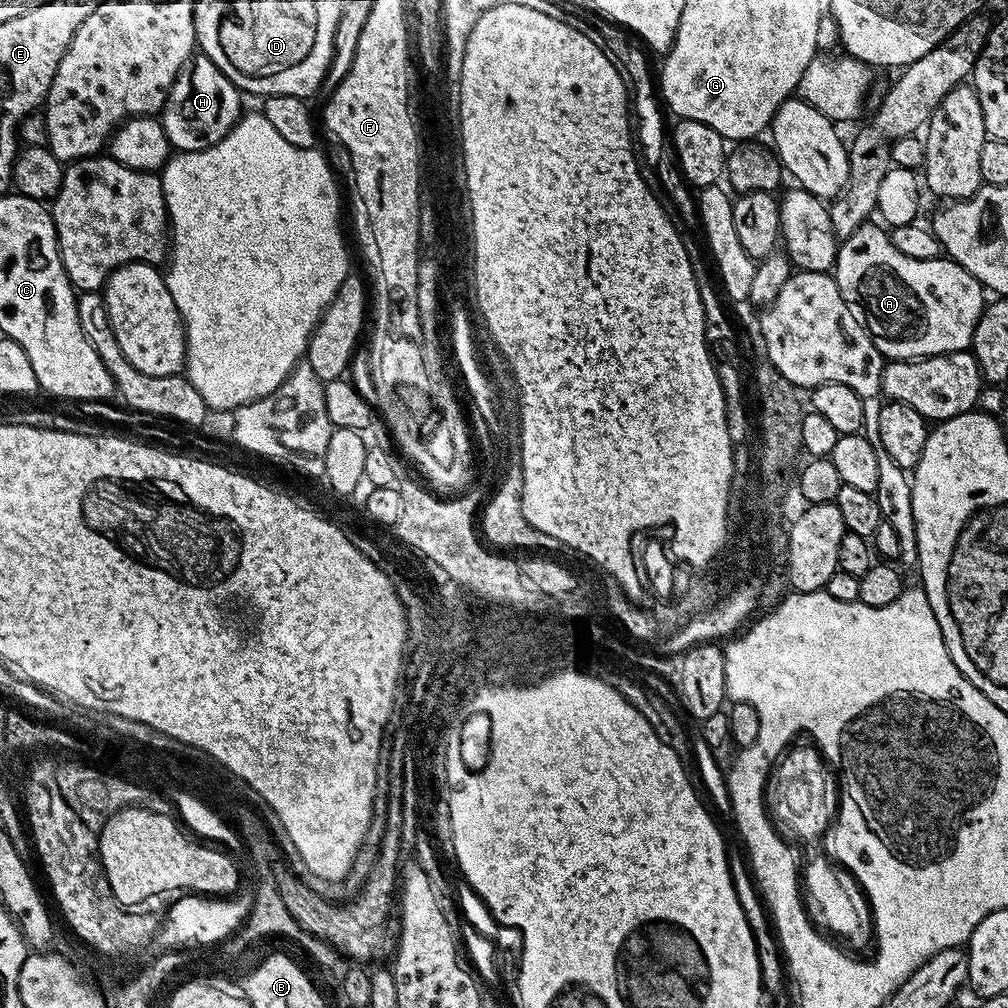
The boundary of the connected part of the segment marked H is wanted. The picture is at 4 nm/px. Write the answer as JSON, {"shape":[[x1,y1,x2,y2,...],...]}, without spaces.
{"shape":[[203,54,197,55,190,67,176,77,162,113,162,123,173,149,200,152,222,142,241,118,240,99,240,89,226,78,226,74,222,74,212,59]]}

